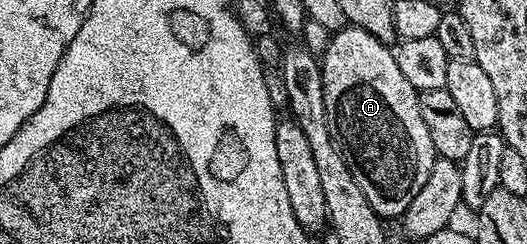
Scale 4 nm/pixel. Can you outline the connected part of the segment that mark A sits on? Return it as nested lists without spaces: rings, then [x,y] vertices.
[[[354,26],[340,28],[332,35],[329,46],[323,51],[321,67],[325,86],[325,114],[329,118],[332,142],[337,150],[341,150],[345,166],[349,166],[353,179],[357,186],[361,186],[365,198],[369,198],[369,206],[373,206],[375,213],[380,218],[402,217],[409,202],[413,202],[421,186],[428,181],[437,159],[433,138],[429,138],[429,130],[421,119],[419,93],[409,86],[405,74],[401,74],[394,51],[373,38],[373,34]]]

